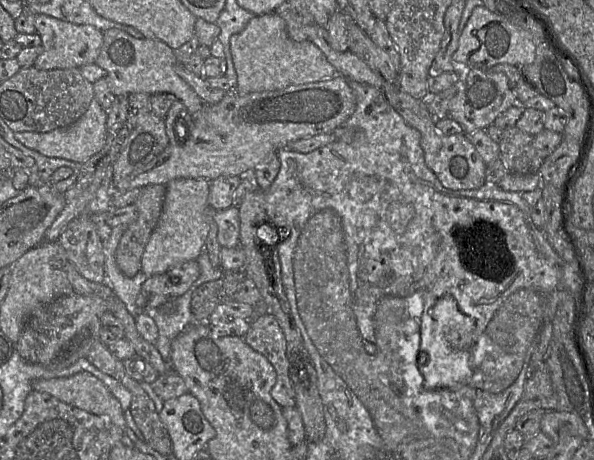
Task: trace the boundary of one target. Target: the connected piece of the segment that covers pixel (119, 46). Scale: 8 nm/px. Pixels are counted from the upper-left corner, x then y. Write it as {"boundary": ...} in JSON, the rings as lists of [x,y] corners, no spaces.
{"boundary":[[[112,28],[103,32],[103,45],[95,64],[107,72],[106,80],[114,96],[147,93],[166,93],[181,101],[192,115],[197,115],[207,105],[176,72],[178,61],[174,50],[160,40],[137,39],[125,31]]]}

